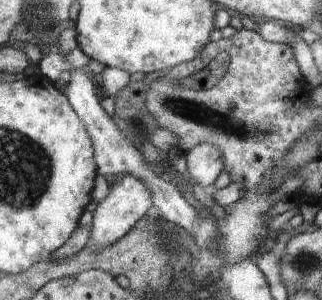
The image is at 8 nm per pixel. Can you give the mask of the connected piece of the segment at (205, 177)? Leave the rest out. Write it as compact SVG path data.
M201 143L185 153L189 178L208 190L213 189L223 170L223 156L213 144Z

